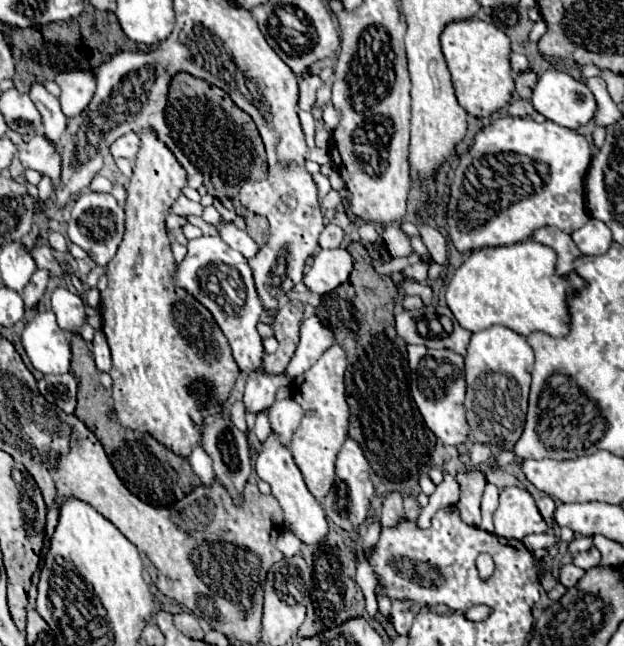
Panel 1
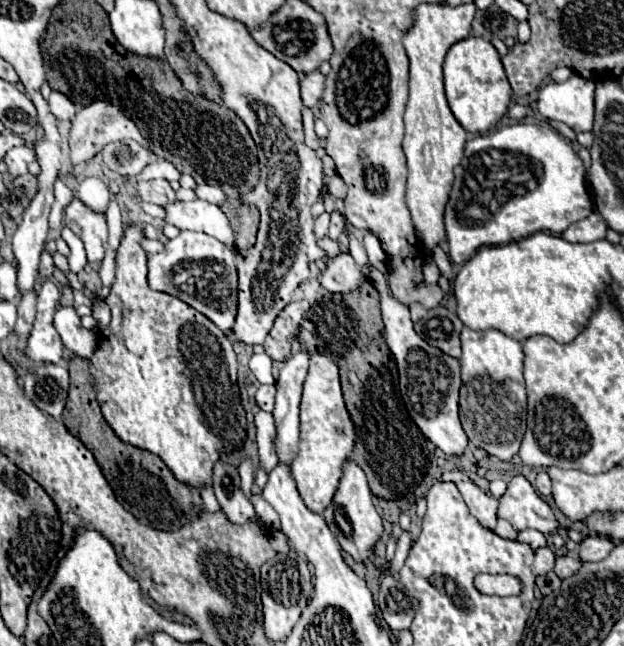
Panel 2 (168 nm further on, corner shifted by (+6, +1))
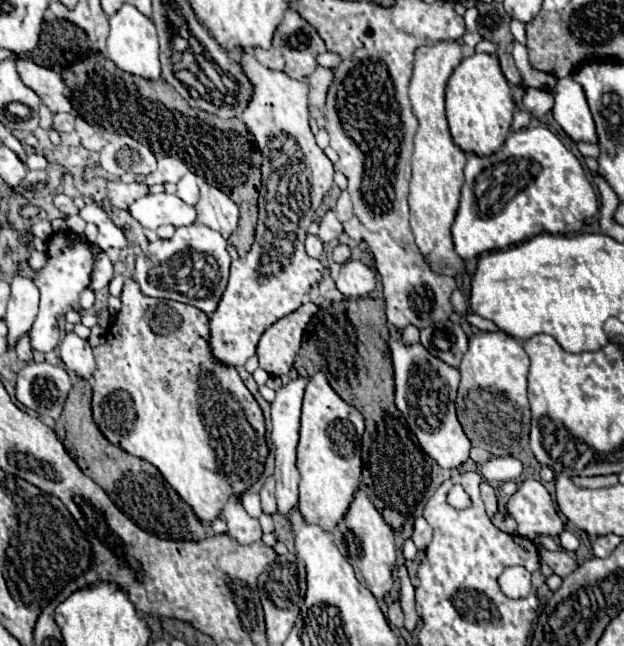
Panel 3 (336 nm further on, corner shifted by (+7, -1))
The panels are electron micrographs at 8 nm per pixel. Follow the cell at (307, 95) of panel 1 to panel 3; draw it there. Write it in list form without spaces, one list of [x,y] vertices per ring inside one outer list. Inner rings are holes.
[[[316,66],[316,70],[312,72],[308,84],[310,84],[310,104],[316,106],[316,108],[324,108],[324,102],[326,102],[326,92],[330,88],[330,80],[334,78],[334,72],[328,70],[328,68],[322,68],[322,66]]]

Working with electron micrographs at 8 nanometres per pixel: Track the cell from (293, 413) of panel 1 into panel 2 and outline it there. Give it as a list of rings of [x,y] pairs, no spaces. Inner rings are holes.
[[[259,412],[255,416],[255,430],[257,430],[257,444],[259,444],[259,458],[265,472],[271,472],[279,462],[275,454],[275,420],[269,412]]]

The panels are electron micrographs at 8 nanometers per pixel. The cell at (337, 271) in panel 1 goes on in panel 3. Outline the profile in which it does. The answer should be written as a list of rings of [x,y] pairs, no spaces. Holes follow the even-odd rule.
[[[348,260],[340,270],[336,286],[346,298],[368,296],[376,288],[376,272],[364,262]]]

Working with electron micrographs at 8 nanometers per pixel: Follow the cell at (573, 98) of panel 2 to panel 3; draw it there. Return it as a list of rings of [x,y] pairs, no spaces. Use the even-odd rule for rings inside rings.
[[[572,76],[558,78],[554,86],[554,118],[574,142],[598,142],[596,126],[584,90]]]

